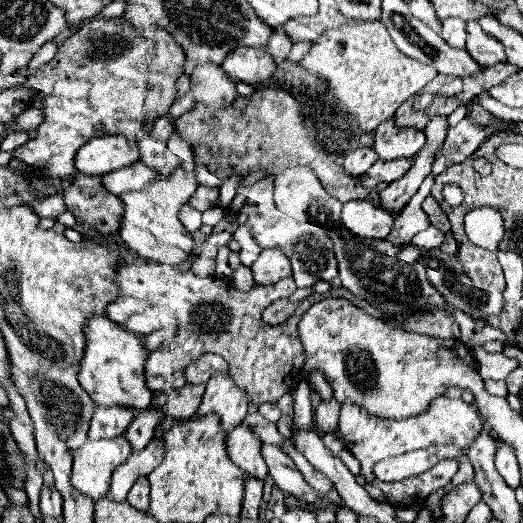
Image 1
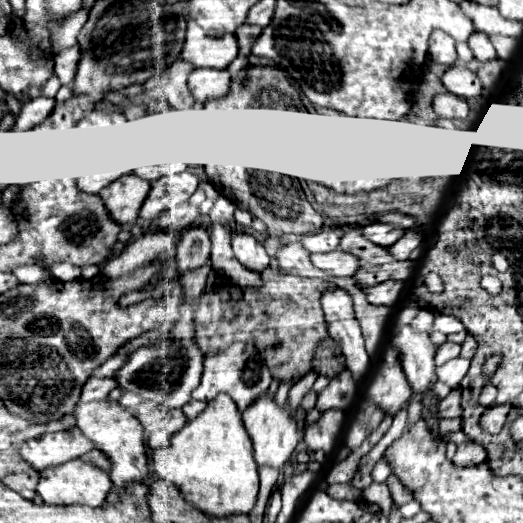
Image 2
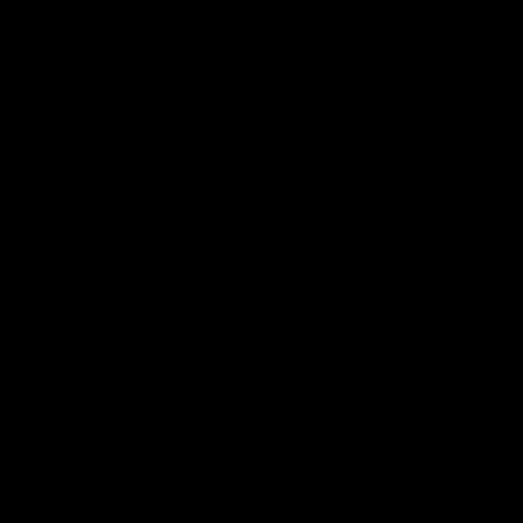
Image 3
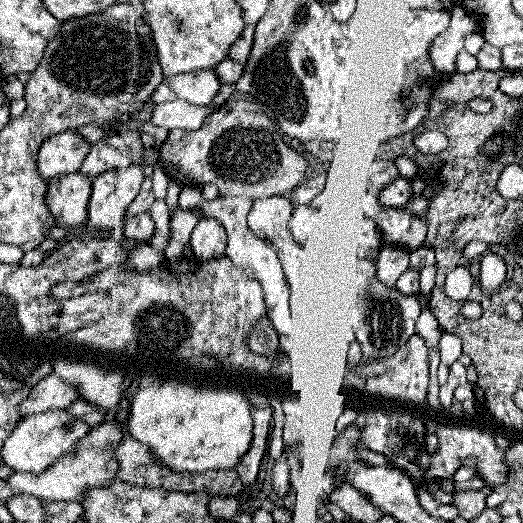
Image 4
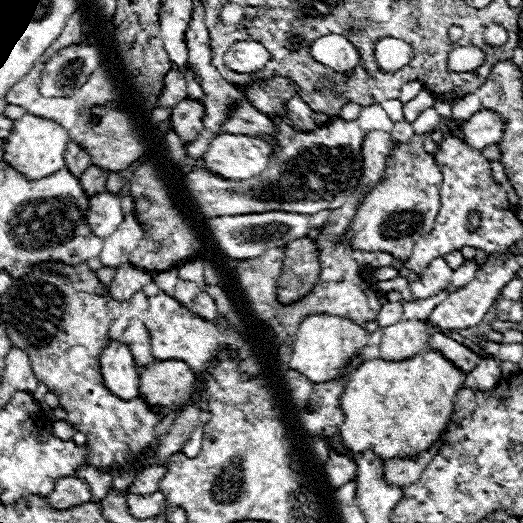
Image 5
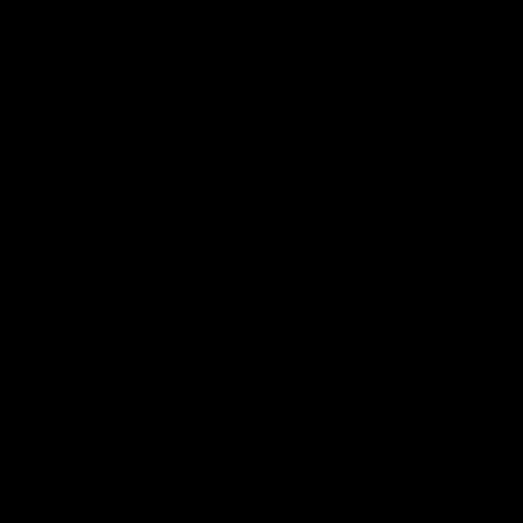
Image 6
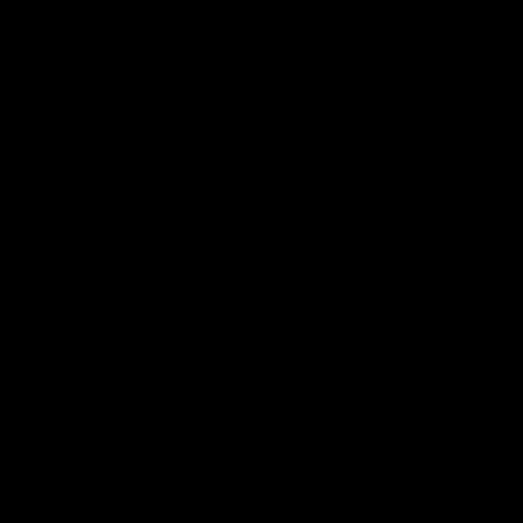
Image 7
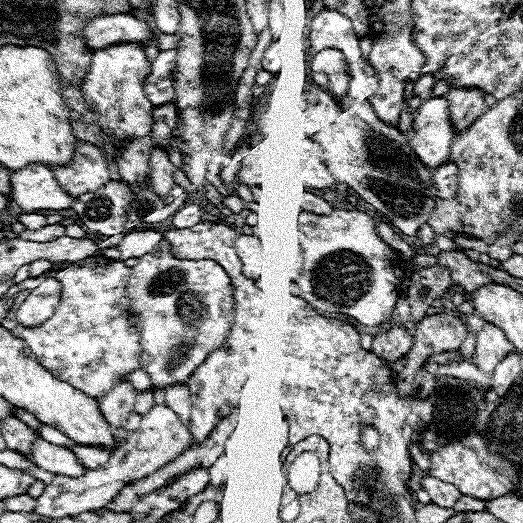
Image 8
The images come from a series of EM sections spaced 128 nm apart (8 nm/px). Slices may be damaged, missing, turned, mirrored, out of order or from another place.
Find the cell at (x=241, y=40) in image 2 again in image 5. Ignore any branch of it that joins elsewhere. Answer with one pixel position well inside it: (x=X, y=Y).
(x=94, y=180)

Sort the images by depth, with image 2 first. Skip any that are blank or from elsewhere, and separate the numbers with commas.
2, 4, 5, 1, 8

